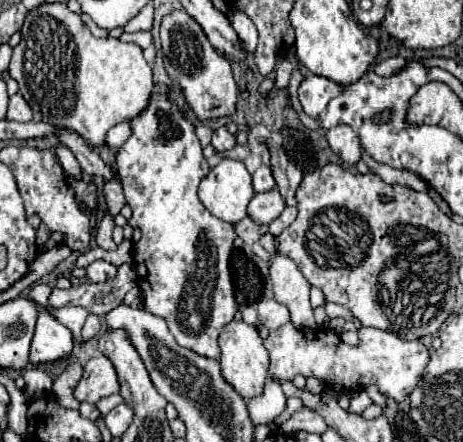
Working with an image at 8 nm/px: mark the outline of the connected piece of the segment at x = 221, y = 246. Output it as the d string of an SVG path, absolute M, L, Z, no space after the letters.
M154 92L148 106L136 118L128 120L128 124L132 128L132 134L116 154L116 170L124 186L126 202L132 208L132 218L128 220L128 224L132 228L140 228L142 232L140 242L134 246L134 266L144 284L150 284L140 286L144 308L168 322L168 328L180 346L190 348L206 358L218 358L220 348L216 344L216 338L238 312L230 276L230 254L234 250L234 240L238 238L238 234L232 224L212 216L198 200L198 184L208 176L210 166L202 154L194 126L184 116L180 106L170 100L166 92Z

